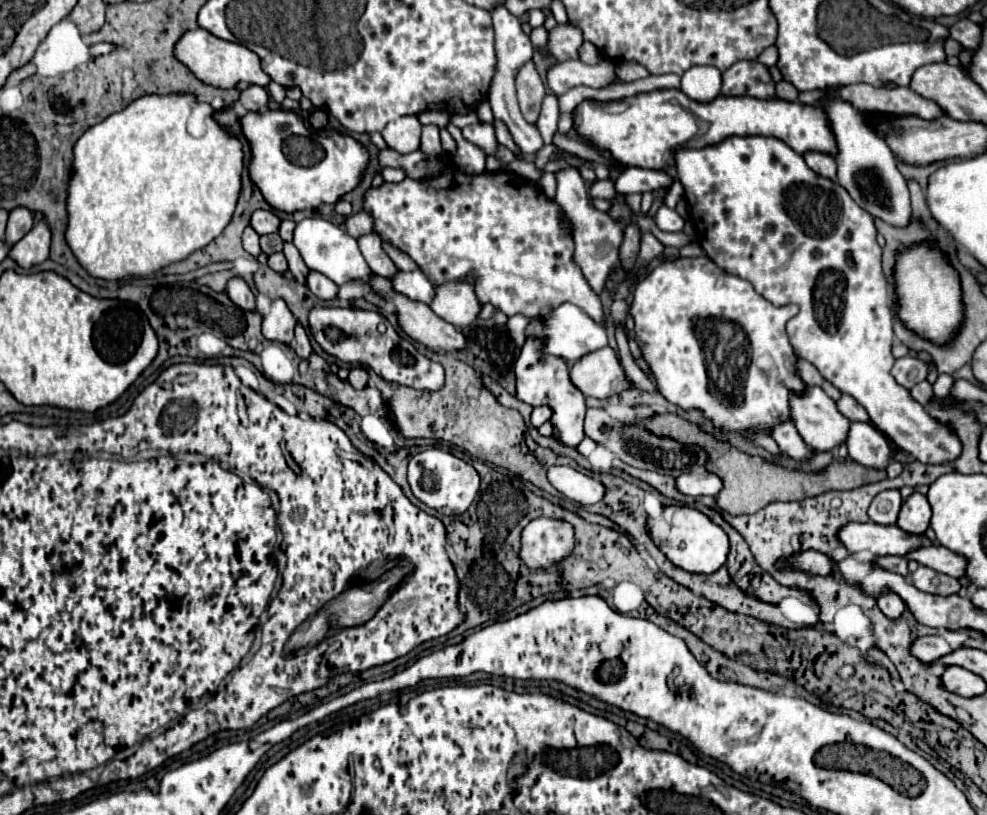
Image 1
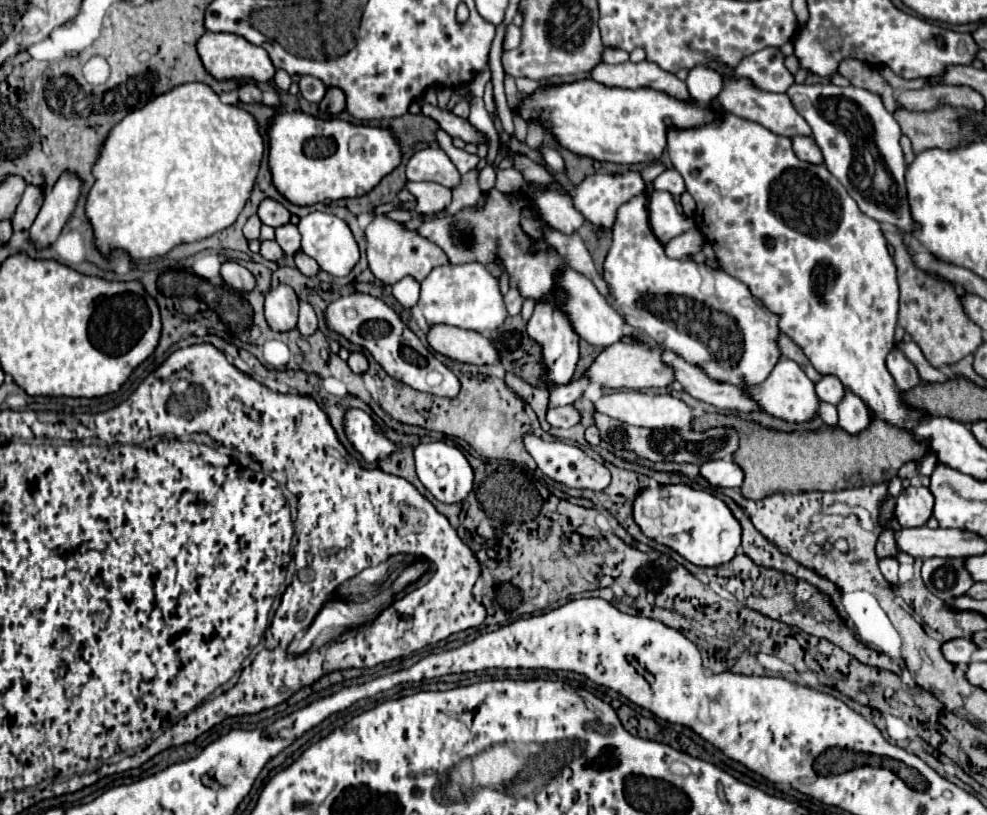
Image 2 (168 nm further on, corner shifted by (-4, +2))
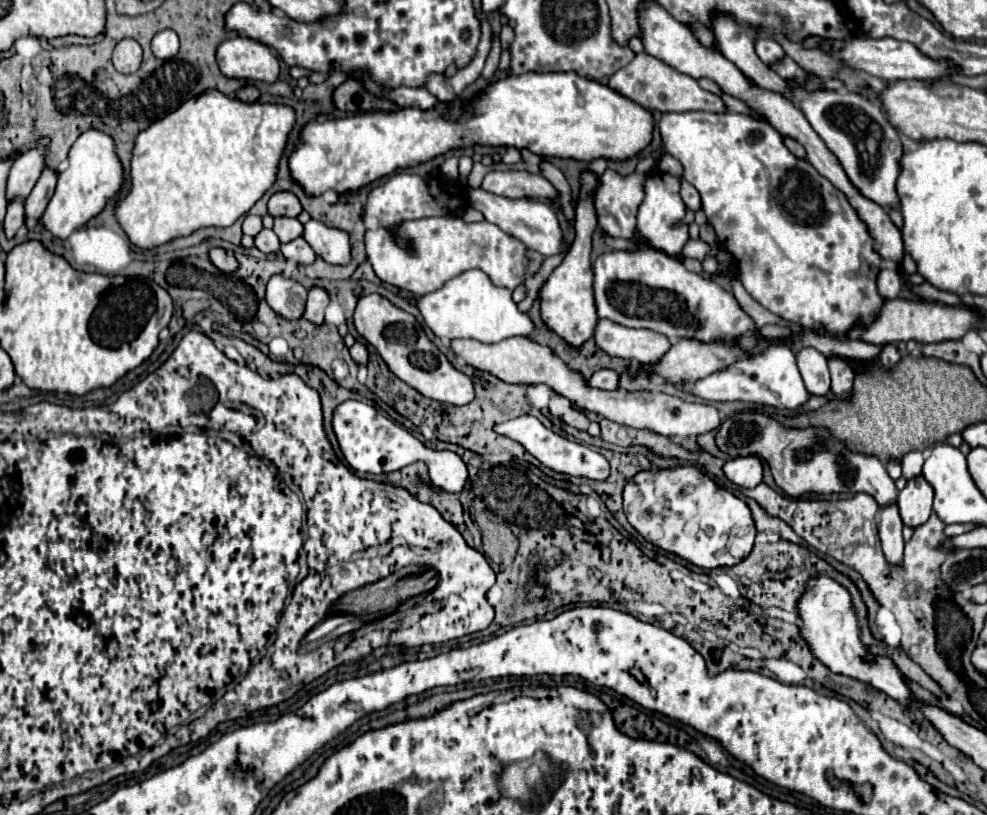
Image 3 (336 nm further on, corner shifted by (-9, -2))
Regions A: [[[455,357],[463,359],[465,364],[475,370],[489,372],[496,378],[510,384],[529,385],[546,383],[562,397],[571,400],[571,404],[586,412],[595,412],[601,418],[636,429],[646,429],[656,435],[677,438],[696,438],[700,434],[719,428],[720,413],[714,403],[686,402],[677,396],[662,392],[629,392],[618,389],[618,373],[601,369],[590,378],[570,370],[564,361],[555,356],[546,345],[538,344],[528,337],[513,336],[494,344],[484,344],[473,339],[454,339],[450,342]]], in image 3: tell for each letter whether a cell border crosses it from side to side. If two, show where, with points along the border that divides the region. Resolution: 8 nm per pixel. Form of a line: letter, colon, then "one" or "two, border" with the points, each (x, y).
A: two, border (585, 378), (585, 382), (590, 387), (604, 390), (617, 389)

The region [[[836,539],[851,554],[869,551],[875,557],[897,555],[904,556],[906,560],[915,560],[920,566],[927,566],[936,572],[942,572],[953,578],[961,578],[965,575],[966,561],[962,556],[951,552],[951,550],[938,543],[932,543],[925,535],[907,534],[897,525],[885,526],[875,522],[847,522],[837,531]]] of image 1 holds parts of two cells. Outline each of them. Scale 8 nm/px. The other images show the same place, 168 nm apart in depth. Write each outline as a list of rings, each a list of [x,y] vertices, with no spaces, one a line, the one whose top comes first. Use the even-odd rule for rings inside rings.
[[[847,522],[837,531],[836,539],[851,554],[869,551],[875,557],[904,556],[918,546],[933,543],[925,535],[907,534],[897,525],[885,526],[875,522]]]
[[[936,542],[928,546],[918,546],[915,550],[907,552],[904,557],[907,561],[915,560],[920,566],[927,566],[953,578],[959,579],[965,575],[966,561],[963,557]]]

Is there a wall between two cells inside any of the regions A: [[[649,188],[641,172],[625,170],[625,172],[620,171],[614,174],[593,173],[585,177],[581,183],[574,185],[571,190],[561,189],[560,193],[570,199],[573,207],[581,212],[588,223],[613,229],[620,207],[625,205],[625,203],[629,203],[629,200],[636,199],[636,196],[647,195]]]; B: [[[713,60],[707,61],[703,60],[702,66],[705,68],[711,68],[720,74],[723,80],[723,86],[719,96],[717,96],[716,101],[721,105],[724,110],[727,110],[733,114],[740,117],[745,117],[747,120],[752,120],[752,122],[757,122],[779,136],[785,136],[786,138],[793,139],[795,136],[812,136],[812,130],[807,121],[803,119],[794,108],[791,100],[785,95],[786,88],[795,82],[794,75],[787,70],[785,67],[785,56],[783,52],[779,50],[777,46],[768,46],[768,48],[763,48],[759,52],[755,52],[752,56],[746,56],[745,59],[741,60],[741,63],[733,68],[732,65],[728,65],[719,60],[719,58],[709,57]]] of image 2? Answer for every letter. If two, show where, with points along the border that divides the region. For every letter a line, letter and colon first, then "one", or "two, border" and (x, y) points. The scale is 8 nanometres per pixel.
A: one
B: two, border (736, 68), (735, 70), (740, 75), (746, 76), (766, 91), (784, 93)

